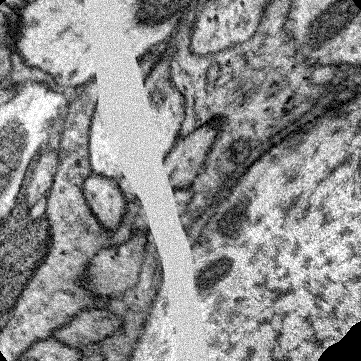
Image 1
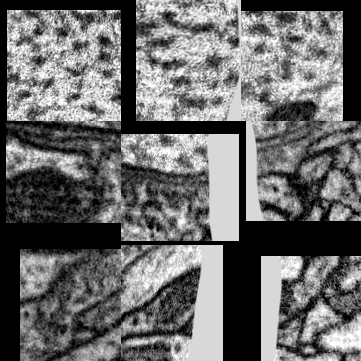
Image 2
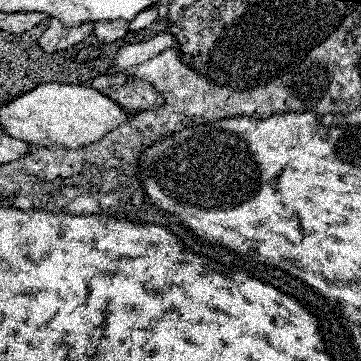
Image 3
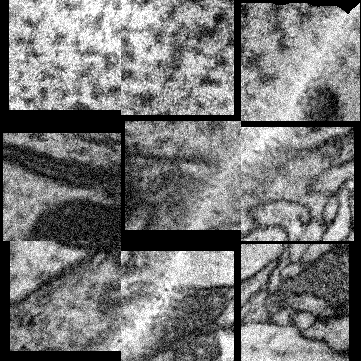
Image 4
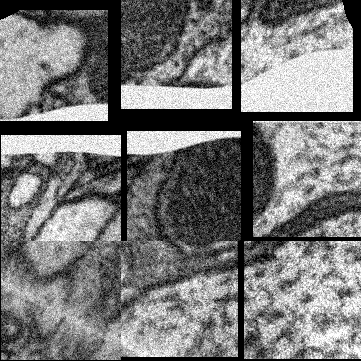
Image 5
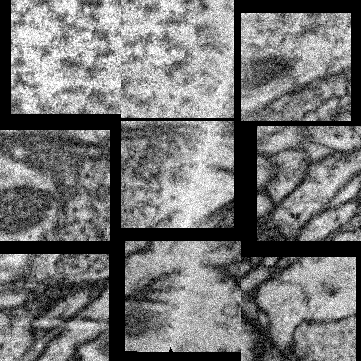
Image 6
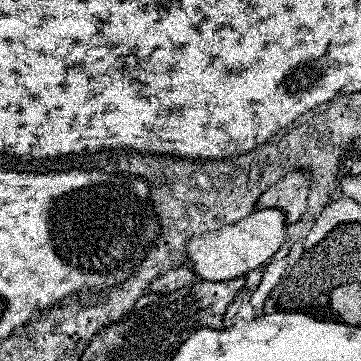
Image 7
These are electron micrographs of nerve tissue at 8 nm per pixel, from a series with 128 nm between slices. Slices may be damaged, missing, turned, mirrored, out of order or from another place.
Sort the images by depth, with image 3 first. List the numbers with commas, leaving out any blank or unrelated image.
3, 5, 7, 4, 2, 6, 1

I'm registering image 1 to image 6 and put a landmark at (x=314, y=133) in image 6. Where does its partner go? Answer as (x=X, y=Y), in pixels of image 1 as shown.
(x=109, y=273)

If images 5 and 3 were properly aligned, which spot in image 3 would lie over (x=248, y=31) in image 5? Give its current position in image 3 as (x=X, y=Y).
(x=327, y=144)

